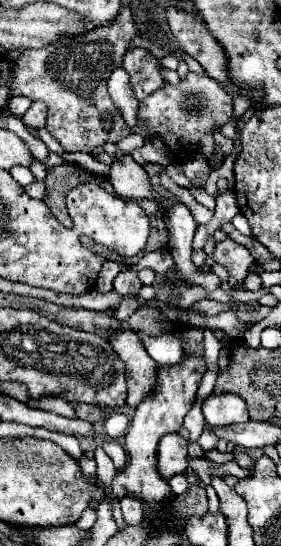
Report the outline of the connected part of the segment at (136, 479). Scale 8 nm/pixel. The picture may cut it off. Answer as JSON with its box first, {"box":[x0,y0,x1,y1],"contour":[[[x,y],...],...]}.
{"box":[111,354,206,510],"contour":[[[189,354],[189,356],[183,356],[179,364],[157,368],[157,382],[155,382],[153,394],[141,400],[131,420],[131,426],[125,434],[125,448],[131,462],[121,472],[115,474],[111,484],[113,498],[121,498],[125,492],[137,492],[137,496],[141,496],[143,500],[143,510],[145,510],[145,504],[149,504],[149,500],[165,500],[165,496],[171,496],[171,488],[167,480],[161,480],[161,476],[157,476],[157,466],[155,466],[157,444],[163,434],[179,432],[183,428],[183,418],[195,402],[199,382],[206,371],[204,356],[199,354]]]}

